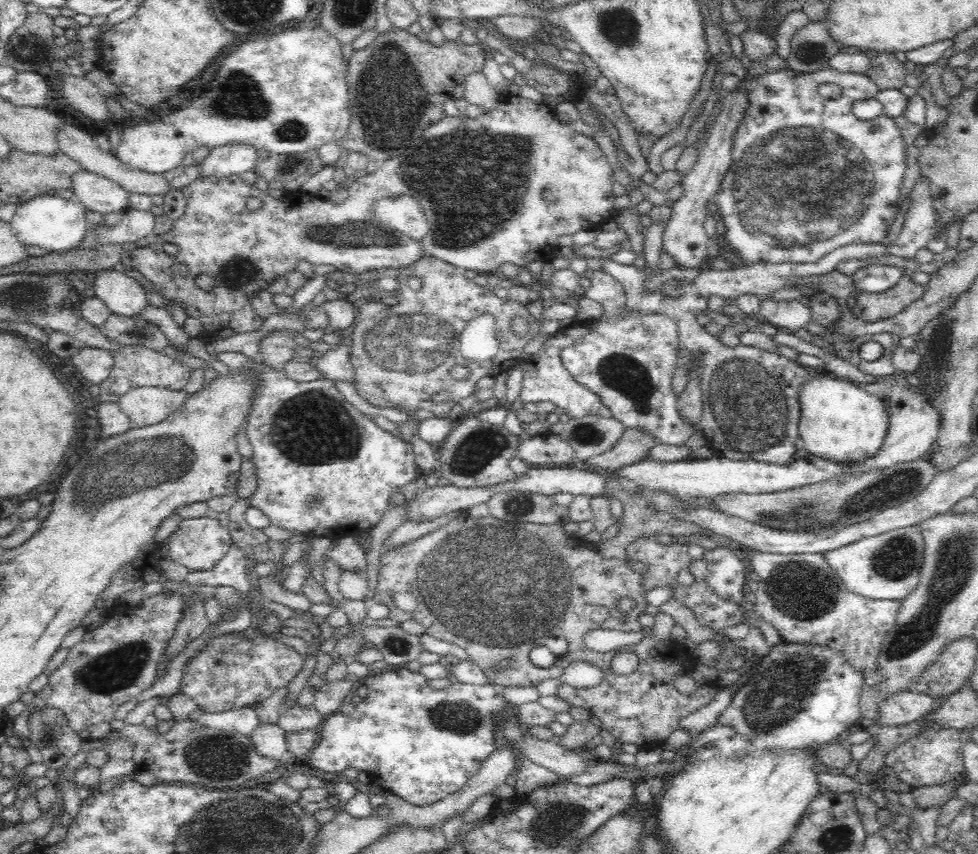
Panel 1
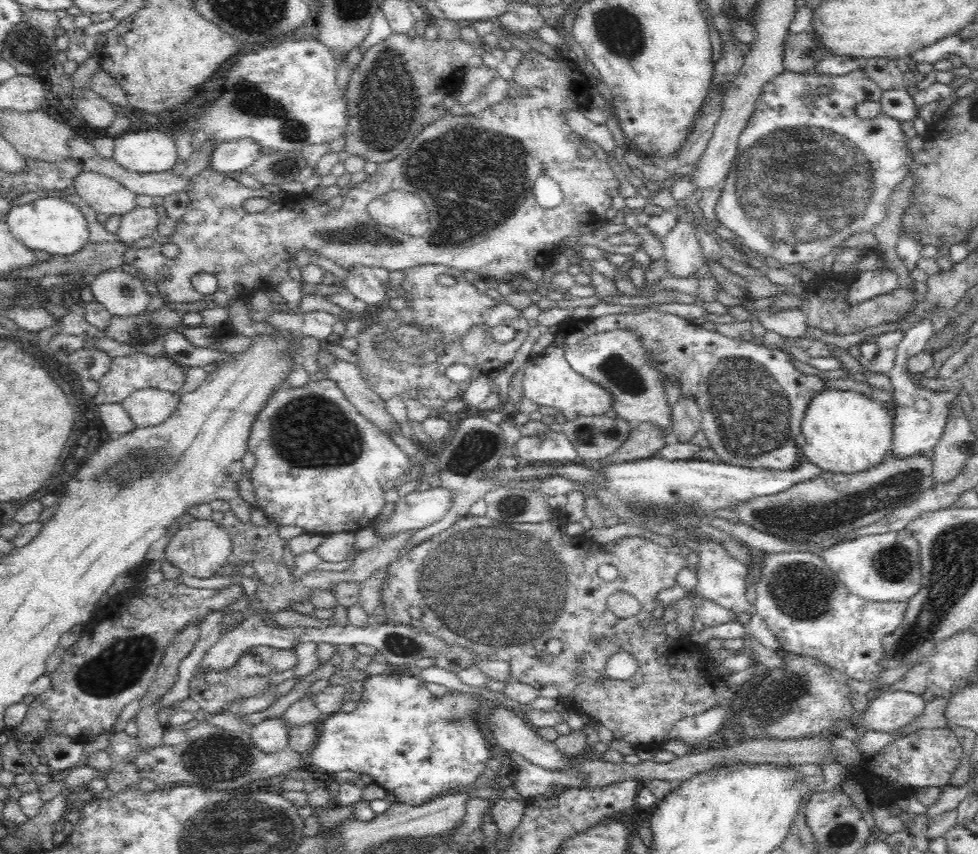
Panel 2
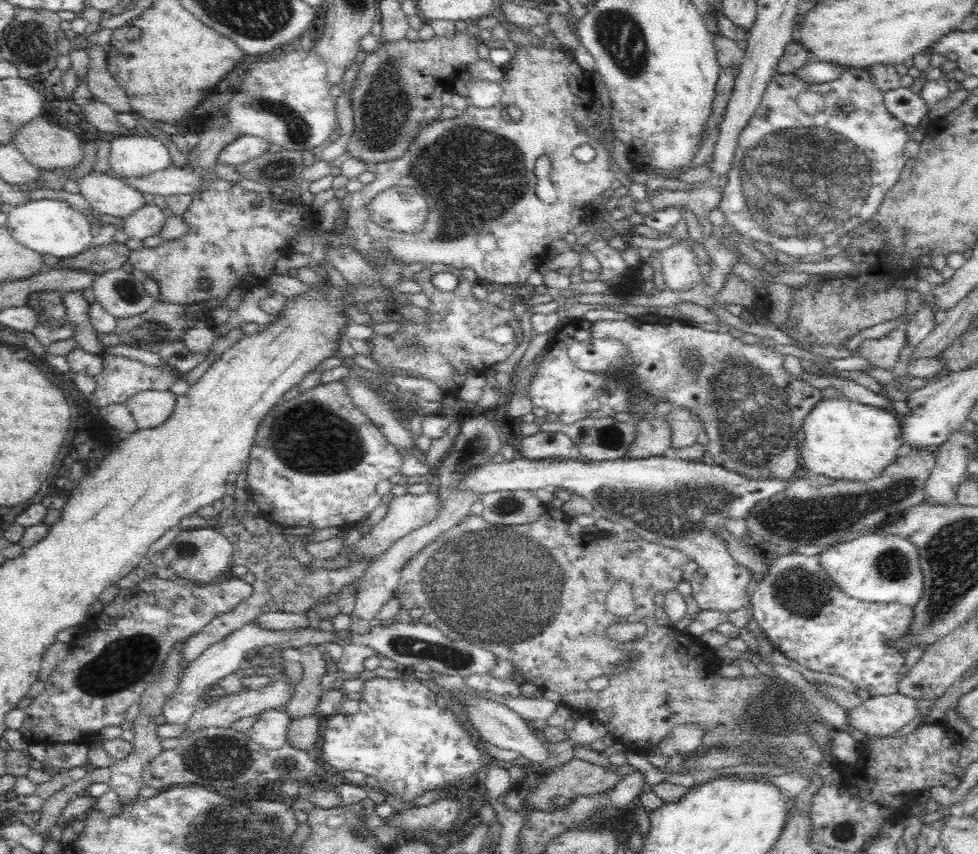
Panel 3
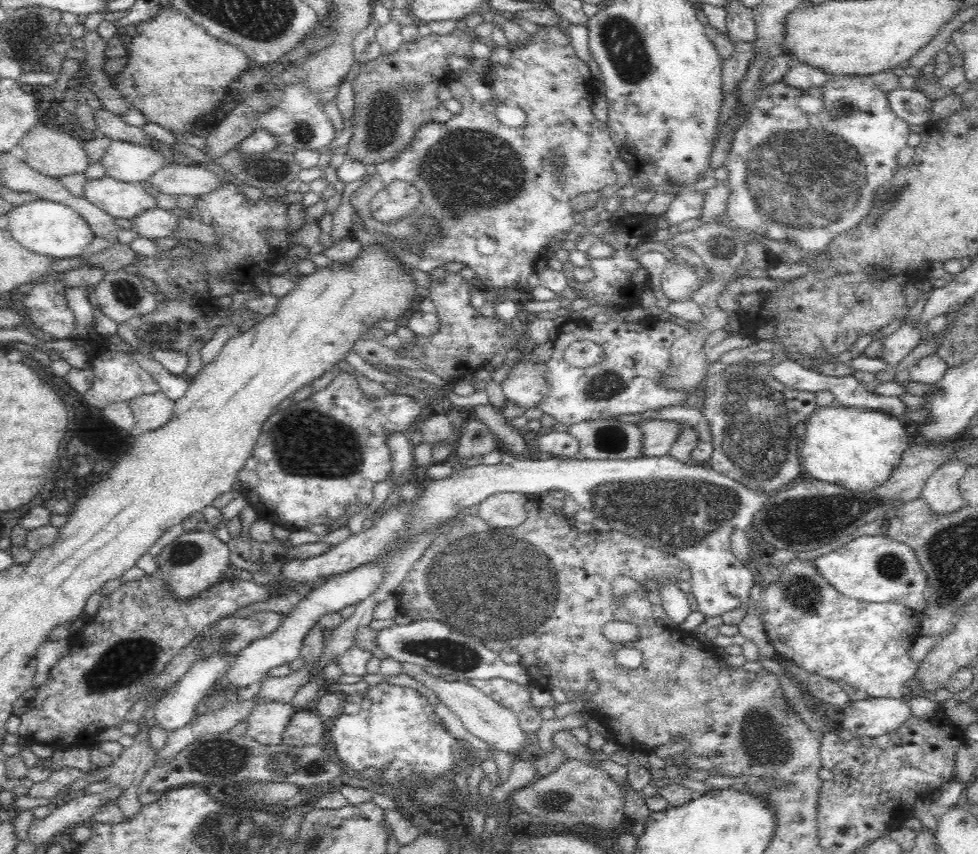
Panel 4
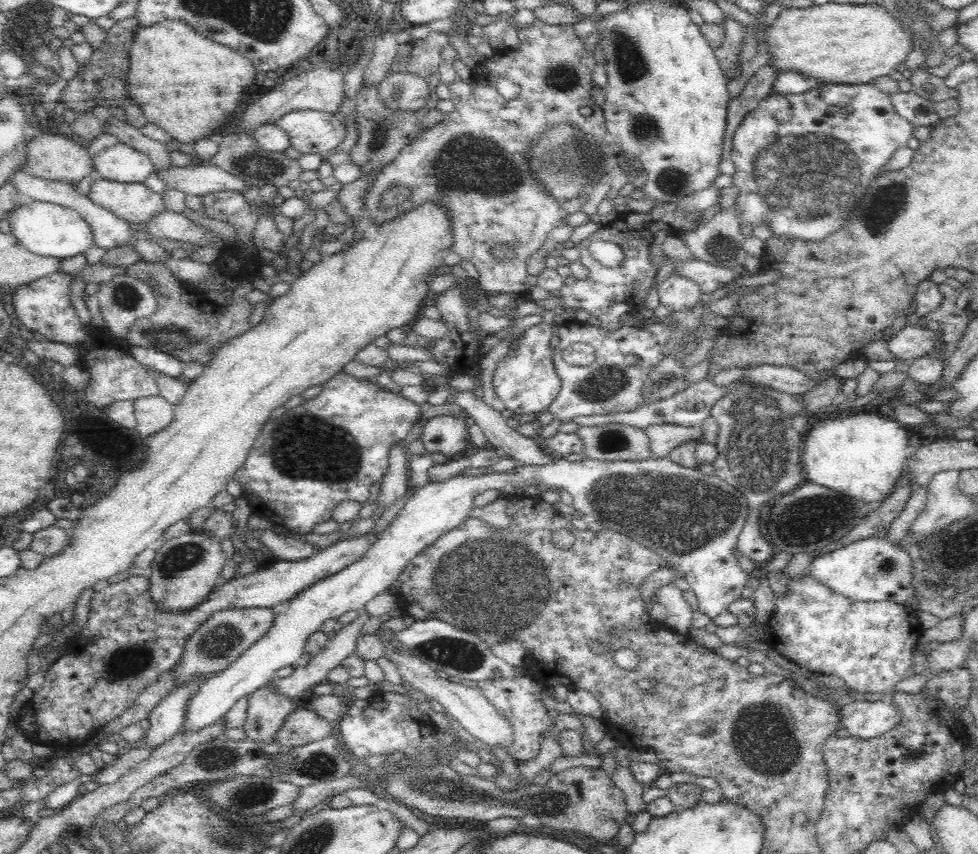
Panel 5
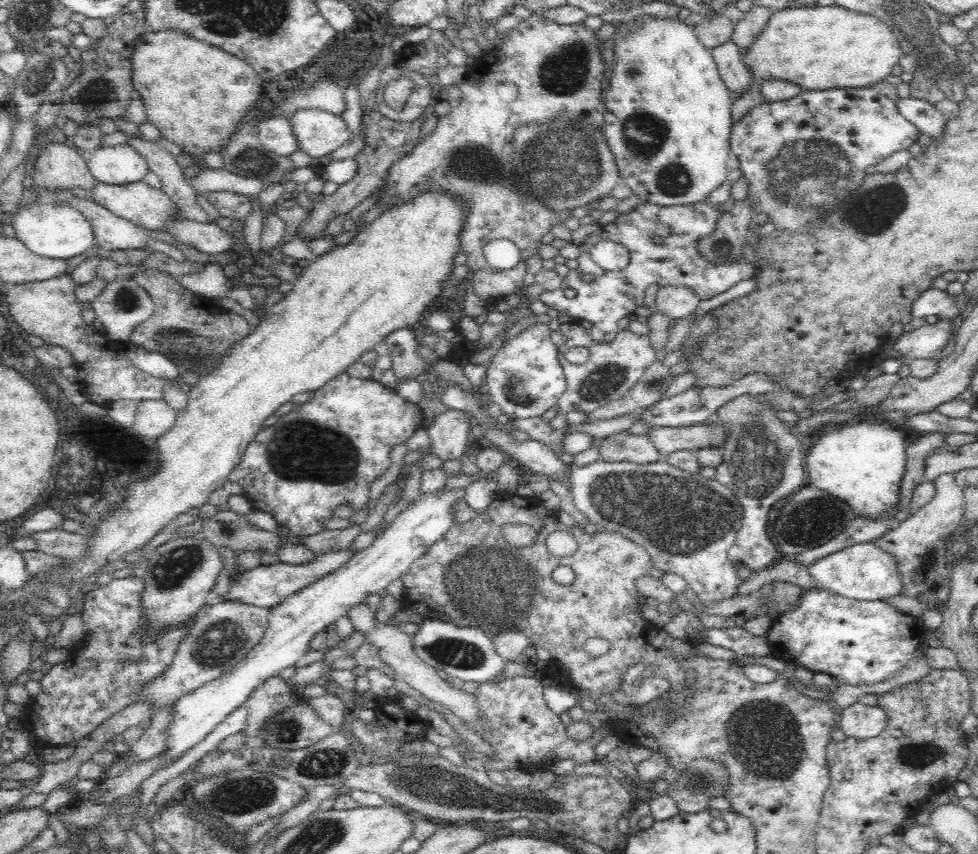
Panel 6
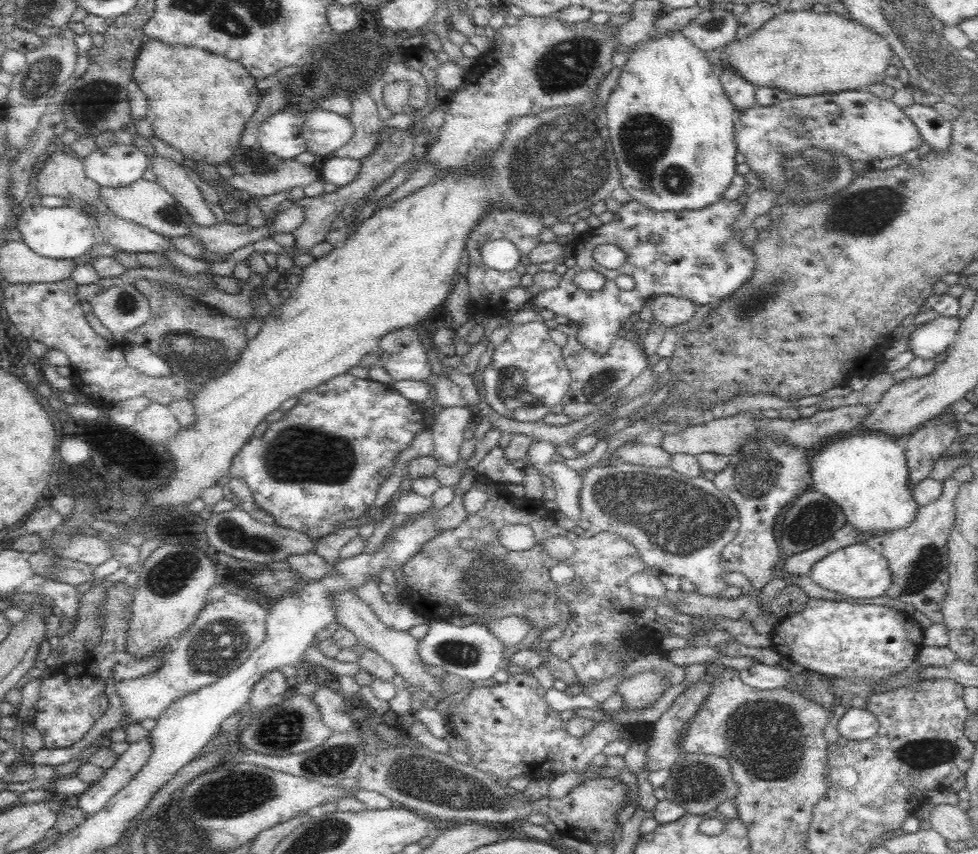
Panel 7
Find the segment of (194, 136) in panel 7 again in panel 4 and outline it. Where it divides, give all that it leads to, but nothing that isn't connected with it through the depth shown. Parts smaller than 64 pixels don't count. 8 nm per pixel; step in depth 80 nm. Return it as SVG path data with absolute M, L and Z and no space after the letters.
M171 6L160 10L151 20L120 27L119 30L118 36L121 36L127 49L128 64L114 77L116 87L130 107L144 114L147 122L164 126L172 133L188 134L192 122L196 122L196 118L202 118L204 114L210 114L218 104L222 104L224 96L228 96L228 85L250 68L244 52L208 35L204 28Z

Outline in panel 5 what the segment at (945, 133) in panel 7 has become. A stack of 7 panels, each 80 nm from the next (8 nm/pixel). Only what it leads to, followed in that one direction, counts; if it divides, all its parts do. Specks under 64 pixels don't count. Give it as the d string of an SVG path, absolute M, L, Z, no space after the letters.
M913 91L892 93L891 104L896 113L905 118L913 126L931 126L939 123L938 115L934 111L934 102L922 98Z

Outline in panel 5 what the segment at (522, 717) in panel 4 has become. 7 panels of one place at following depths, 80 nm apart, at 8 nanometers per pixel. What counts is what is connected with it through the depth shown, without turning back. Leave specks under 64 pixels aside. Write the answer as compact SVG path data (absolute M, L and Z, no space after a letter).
M530 674L520 675L515 679L506 677L494 680L478 681L476 687L494 705L496 710L503 712L511 722L513 741L507 748L510 756L518 760L530 760L540 752L540 738L544 732L549 732L552 738L558 738L560 730L552 725L552 719L548 717L548 710L542 704L544 686Z

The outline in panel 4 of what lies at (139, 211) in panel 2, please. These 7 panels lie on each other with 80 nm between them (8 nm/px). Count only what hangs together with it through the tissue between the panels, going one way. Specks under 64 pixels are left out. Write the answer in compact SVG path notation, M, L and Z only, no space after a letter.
M149 207L142 210L140 214L129 219L130 229L135 232L136 237L144 237L150 240L155 238L168 238L174 234L174 228L178 224L178 219L166 208Z

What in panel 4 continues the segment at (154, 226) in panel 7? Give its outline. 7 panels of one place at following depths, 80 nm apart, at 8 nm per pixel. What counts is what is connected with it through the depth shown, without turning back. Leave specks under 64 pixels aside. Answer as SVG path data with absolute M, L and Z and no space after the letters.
M110 176L98 178L98 180L87 180L83 185L84 196L94 204L94 206L106 211L114 218L130 219L142 210L149 207L156 207L156 198L146 191L140 183L126 183L118 181Z

